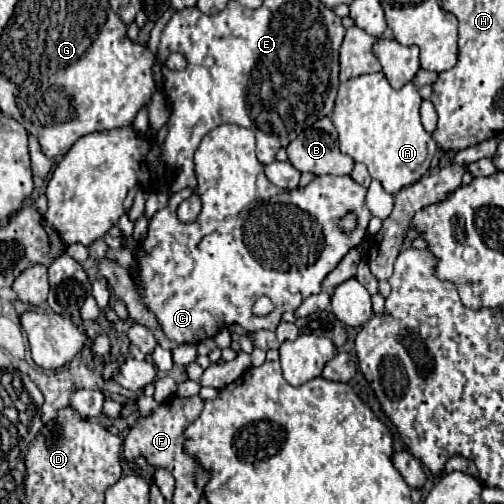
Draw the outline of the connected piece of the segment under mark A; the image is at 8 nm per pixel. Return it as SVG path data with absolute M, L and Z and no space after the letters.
M381 72L363 74L339 86L331 120L339 132L341 152L365 164L371 178L379 180L389 194L423 178L437 150L431 134L421 124L419 106L421 96L413 82L395 90Z

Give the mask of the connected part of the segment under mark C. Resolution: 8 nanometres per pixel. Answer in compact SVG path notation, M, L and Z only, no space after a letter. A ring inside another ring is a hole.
M221 124L221 126L213 128L213 130L201 140L199 148L195 150L195 174L197 174L197 180L199 180L199 190L197 190L197 192L199 192L199 196L201 196L201 212L199 212L197 220L185 224L185 222L181 222L181 220L177 218L177 206L179 206L185 198L189 198L195 190L187 188L187 190L175 192L175 194L171 194L169 204L167 204L165 208L157 210L155 216L149 220L147 236L143 238L141 246L137 244L137 250L135 250L135 276L133 276L133 282L135 282L135 286L137 286L137 292L139 292L141 300L143 300L143 304L155 314L155 318L157 318L161 330L165 332L165 336L167 336L169 340L177 342L177 344L199 344L199 342L205 340L205 338L213 338L213 336L221 330L221 324L223 324L223 326L233 326L233 324L237 324L237 326L243 326L243 328L249 330L249 332L253 332L253 330L263 330L263 328L265 328L265 330L275 330L277 324L279 324L279 320L281 320L281 314L283 314L283 312L293 312L293 310L297 310L297 306L299 306L307 296L319 294L319 292L321 292L321 282L323 282L323 278L337 266L337 262L339 262L351 248L355 248L357 244L361 244L363 238L365 238L367 224L369 224L369 218L371 218L371 214L369 214L369 210L367 210L367 206L365 206L367 188L363 188L361 184L357 184L351 176L329 176L329 174L325 174L325 176L317 176L315 180L311 180L311 182L309 182L307 186L303 186L303 188L281 190L281 188L273 186L273 184L267 180L267 176L265 176L265 172L263 172L263 164L255 158L255 134L253 134L251 130L245 130L245 128L237 126L237 124ZM351 210L353 210L353 212L357 214L357 218L359 218L357 230L353 230L351 234L341 234L339 228L337 228L337 220L339 220L343 214L351 212ZM261 296L269 296L269 298L275 302L275 310L273 310L271 314L267 314L267 316L255 316L255 314L253 314L253 304L255 304L255 300L261 298Z

